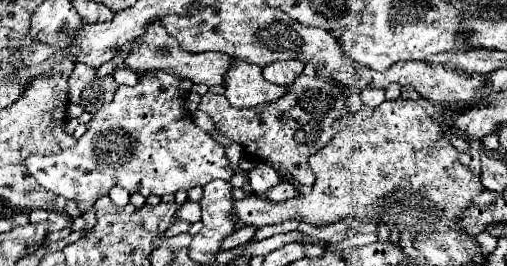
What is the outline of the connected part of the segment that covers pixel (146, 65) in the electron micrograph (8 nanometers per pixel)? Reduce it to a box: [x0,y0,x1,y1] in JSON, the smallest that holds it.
[126,22,230,86]

